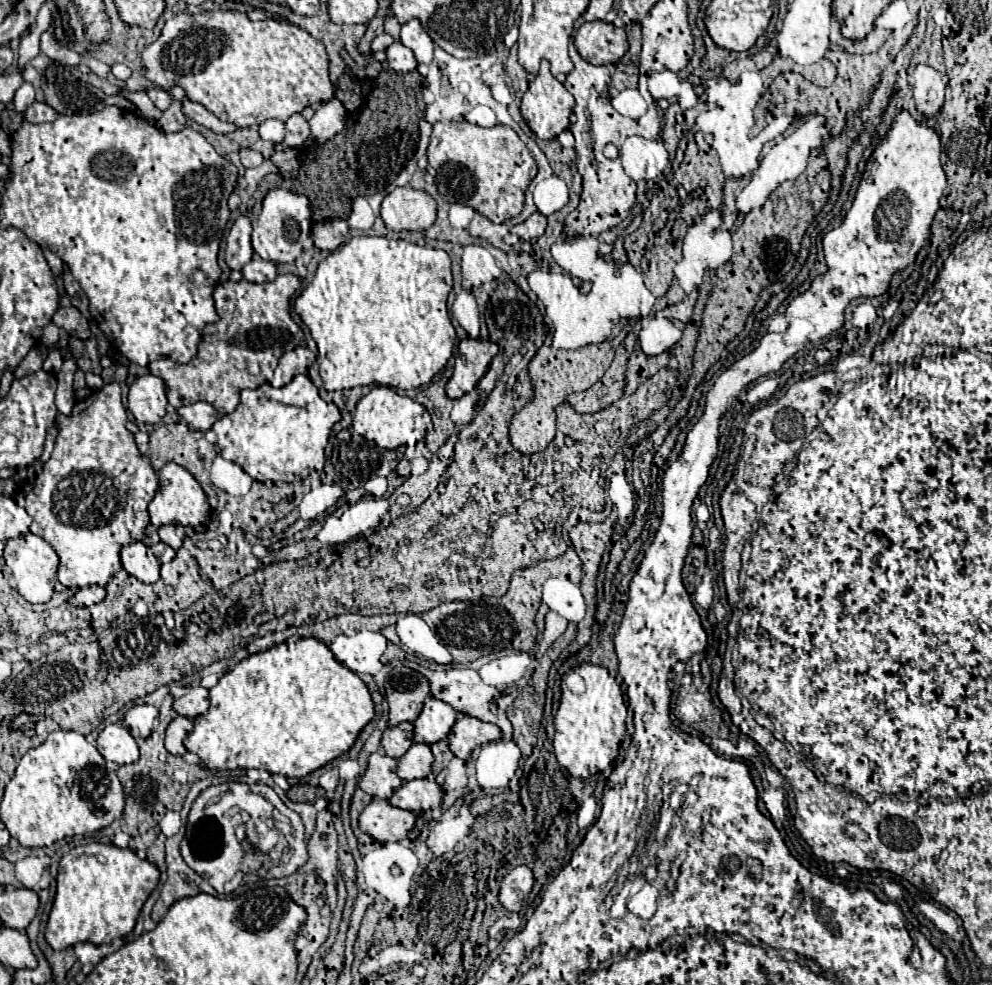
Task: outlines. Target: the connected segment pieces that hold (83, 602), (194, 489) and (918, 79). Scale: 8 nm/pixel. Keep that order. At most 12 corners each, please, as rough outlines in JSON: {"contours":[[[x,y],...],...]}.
{"contours":[[[93,585],[78,590],[72,604],[89,607],[101,603],[105,587]],[[168,462],[148,506],[150,522],[198,526],[210,516],[200,484]],[[930,64],[914,68],[914,102],[928,116],[944,104],[944,82]]]}

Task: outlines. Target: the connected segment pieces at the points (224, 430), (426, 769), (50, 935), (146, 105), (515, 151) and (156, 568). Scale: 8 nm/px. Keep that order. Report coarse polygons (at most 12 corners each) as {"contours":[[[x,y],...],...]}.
{"contours":[[[308,376],[242,390],[214,422],[258,482],[324,466],[340,412]],[[412,744],[398,760],[402,780],[426,778],[434,756],[428,744]],[[98,842],[60,860],[46,942],[112,944],[160,872]],[[120,90],[150,119],[158,121],[163,114],[145,92]],[[436,122],[426,172],[492,222],[522,212],[536,162],[508,126]],[[142,542],[122,548],[122,566],[142,582],[160,578],[160,562]]]}

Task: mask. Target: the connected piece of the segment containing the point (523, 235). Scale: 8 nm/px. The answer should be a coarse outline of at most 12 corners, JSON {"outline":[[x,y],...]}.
{"outline":[[534,212],[526,222],[512,226],[520,240],[544,234],[546,216]]}

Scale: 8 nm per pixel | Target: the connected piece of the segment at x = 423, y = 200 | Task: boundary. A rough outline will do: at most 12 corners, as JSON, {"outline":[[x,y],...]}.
{"outline":[[412,186],[382,200],[392,232],[424,232],[436,200]]}

